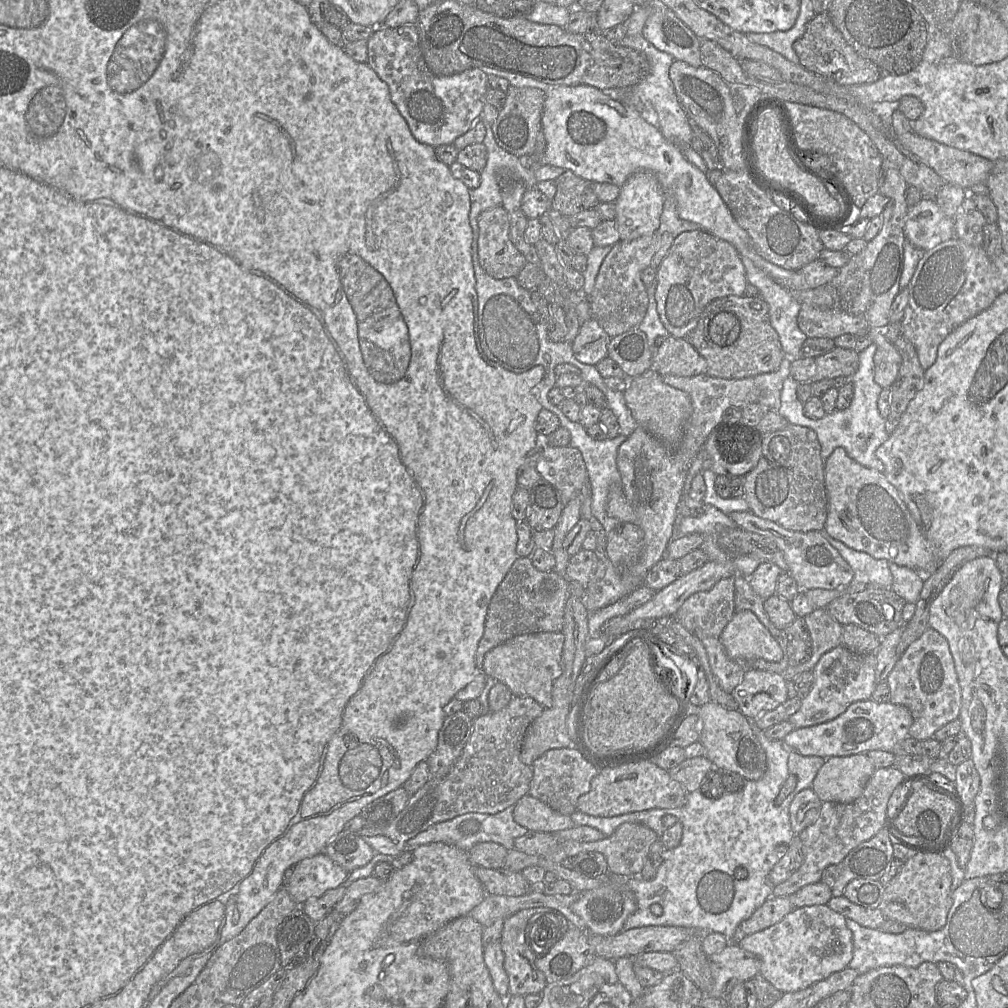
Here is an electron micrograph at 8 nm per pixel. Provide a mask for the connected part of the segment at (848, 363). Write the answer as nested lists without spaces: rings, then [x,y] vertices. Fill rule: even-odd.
[[[835,347],[830,352],[815,358],[815,375],[811,382],[851,377],[858,369],[859,355],[854,349]]]

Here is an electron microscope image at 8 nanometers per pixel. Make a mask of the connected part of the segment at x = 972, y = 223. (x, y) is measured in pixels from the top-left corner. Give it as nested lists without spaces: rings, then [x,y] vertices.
[[[967,196],[955,218],[956,237],[972,246],[983,245],[983,228],[987,221],[971,197]]]

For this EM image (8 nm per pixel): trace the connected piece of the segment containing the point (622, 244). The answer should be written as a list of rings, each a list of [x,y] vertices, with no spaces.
[[[661,232],[641,236],[633,240],[622,240],[614,244],[605,257],[592,293],[588,296],[593,318],[600,322],[622,322],[638,328],[643,321],[649,299],[646,286],[641,279],[642,271],[650,266],[660,246]]]

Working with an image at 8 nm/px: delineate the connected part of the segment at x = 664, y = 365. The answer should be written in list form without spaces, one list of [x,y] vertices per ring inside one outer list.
[[[668,337],[654,355],[653,370],[660,375],[693,377],[707,372],[707,362],[687,339]]]

